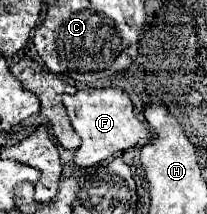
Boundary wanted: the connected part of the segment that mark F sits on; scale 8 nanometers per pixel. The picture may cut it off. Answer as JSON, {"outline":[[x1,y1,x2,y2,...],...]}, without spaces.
{"outline":[[82,89,76,95,64,95,62,101,74,131,82,139,82,145,76,149,74,157,74,163,78,167,98,165,116,153,128,151,138,143,151,139,148,125,142,125,134,113,130,97,120,89]]}

